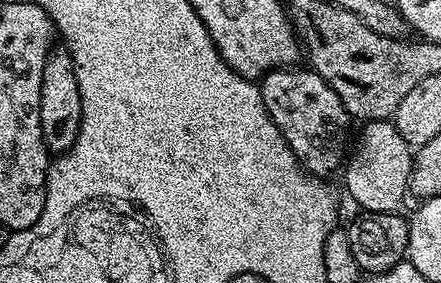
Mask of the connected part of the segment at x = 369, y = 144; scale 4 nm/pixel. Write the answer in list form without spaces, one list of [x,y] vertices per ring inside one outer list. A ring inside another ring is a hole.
[[[391,120],[368,121],[360,129],[357,141],[352,145],[354,149],[352,151],[351,148],[344,165],[344,185],[363,212],[397,212],[409,192],[414,160],[413,148],[402,139],[395,122]]]

